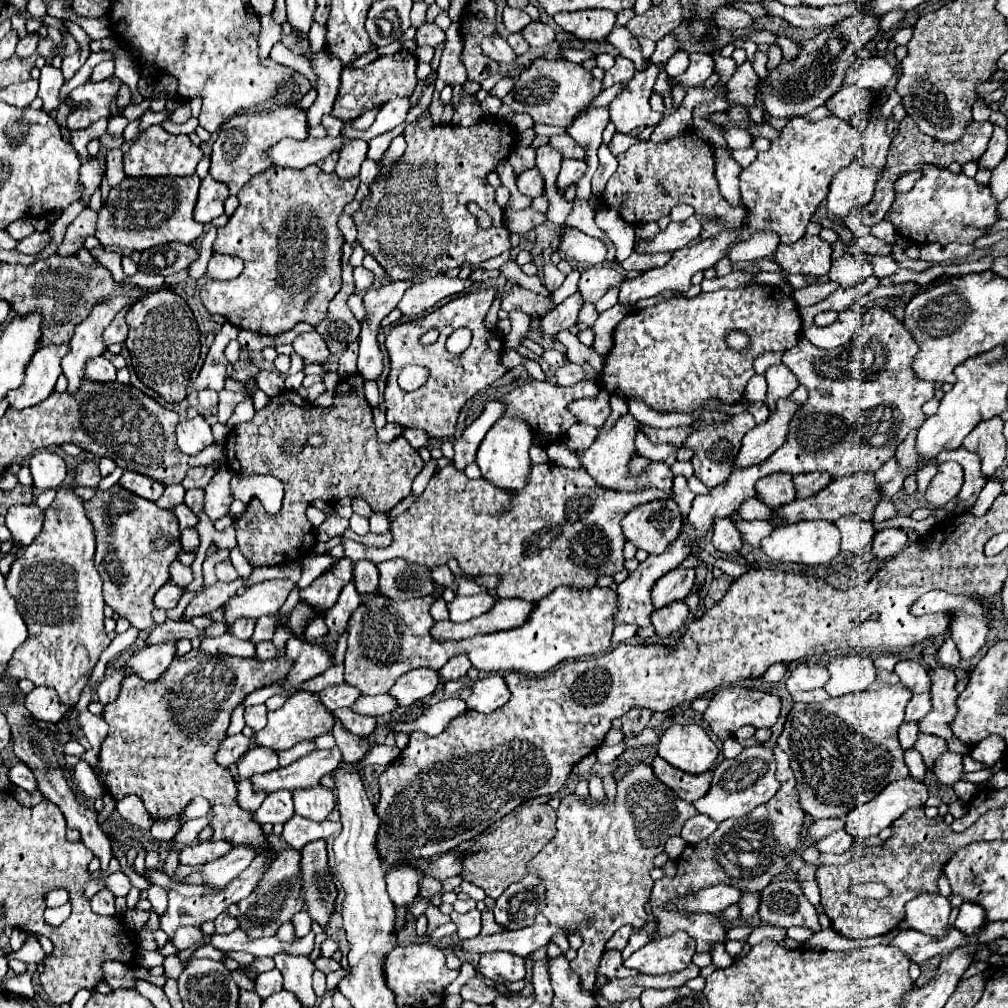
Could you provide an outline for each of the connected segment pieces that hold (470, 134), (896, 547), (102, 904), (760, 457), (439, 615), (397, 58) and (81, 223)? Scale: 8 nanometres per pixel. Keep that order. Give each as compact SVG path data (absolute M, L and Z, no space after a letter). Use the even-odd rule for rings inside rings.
M485 117L469 129L449 123L423 131L417 129L415 123L409 123L403 133L407 141L405 155L395 163L385 181L375 181L371 185L371 195L363 199L361 211L353 215L359 229L357 243L377 259L377 263L393 281L425 281L465 263L479 265L511 249L509 231L503 221L503 209L495 201L495 189L485 183L485 173L495 169L499 159L505 159L513 151L517 141L515 129L503 119ZM469 201L475 201L483 211L489 213L493 219L489 229L481 229L477 217L467 211Z
M883 529L877 531L871 545L871 555L875 559L889 559L897 555L907 545L907 533L903 529Z
M103 889L91 897L91 909L99 915L115 915L113 903L115 903L115 897L107 889Z
M778 399L776 405L777 411L771 413L763 425L753 427L743 437L743 445L733 461L733 469L745 469L763 463L773 451L777 451L785 443L787 425L799 405L789 399Z
M442 598L436 600L433 605L431 605L429 612L435 621L448 620L449 612L447 603Z
M401 49L395 55L389 57L379 57L373 63L355 69L355 67L345 67L341 71L341 87L337 93L337 99L333 103L331 115L349 123L357 117L361 117L363 113L371 111L373 107L381 107L383 103L387 103L389 99L397 99L397 97L409 97L417 85L417 75L415 75L415 67L417 67L417 59L413 53Z
M89 207L83 209L77 219L67 227L63 243L57 247L57 255L73 255L83 247L83 241L87 235L95 233L95 221L97 213L91 211Z

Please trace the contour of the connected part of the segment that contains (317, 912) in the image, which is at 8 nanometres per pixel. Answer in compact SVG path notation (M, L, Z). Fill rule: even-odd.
M313 841L301 849L301 877L305 887L305 907L309 915L321 925L327 925L329 913L337 897L337 887L329 873L325 841Z

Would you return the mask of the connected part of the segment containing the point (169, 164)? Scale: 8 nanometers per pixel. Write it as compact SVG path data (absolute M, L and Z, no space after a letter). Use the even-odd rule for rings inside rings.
M151 125L149 129L139 133L129 151L123 155L123 165L127 177L161 177L161 175L187 177L195 173L195 167L201 161L201 157L203 151L195 147L187 135L171 135L161 125Z

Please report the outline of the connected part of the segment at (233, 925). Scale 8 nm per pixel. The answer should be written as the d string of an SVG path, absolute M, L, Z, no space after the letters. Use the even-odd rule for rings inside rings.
M227 913L217 915L217 919L215 919L215 933L231 933L235 929L237 929L237 919L233 919Z

